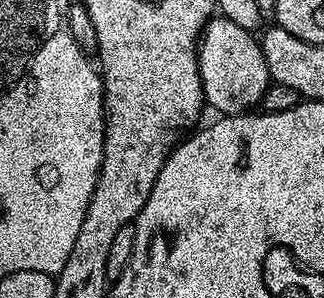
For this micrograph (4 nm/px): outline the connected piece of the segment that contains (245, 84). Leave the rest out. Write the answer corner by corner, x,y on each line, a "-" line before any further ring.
222,16
212,17
207,27
203,29
203,37
199,39
199,71
204,103
210,109
212,106
213,109
219,110
215,112
223,116
254,111
258,107
255,105
262,100
263,93
271,82
260,39
252,31
240,28
238,24
233,24
233,20

